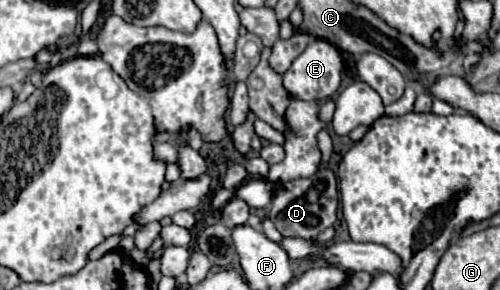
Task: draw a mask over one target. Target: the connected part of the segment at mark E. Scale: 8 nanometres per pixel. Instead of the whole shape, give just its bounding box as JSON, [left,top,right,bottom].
[282,39,344,101]

